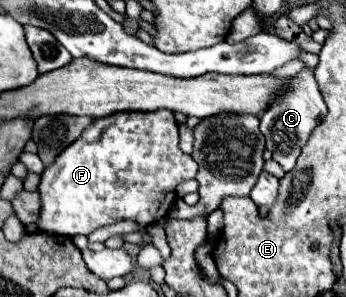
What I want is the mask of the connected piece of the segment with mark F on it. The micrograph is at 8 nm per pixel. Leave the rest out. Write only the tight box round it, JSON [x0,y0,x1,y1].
[38,109,198,237]

